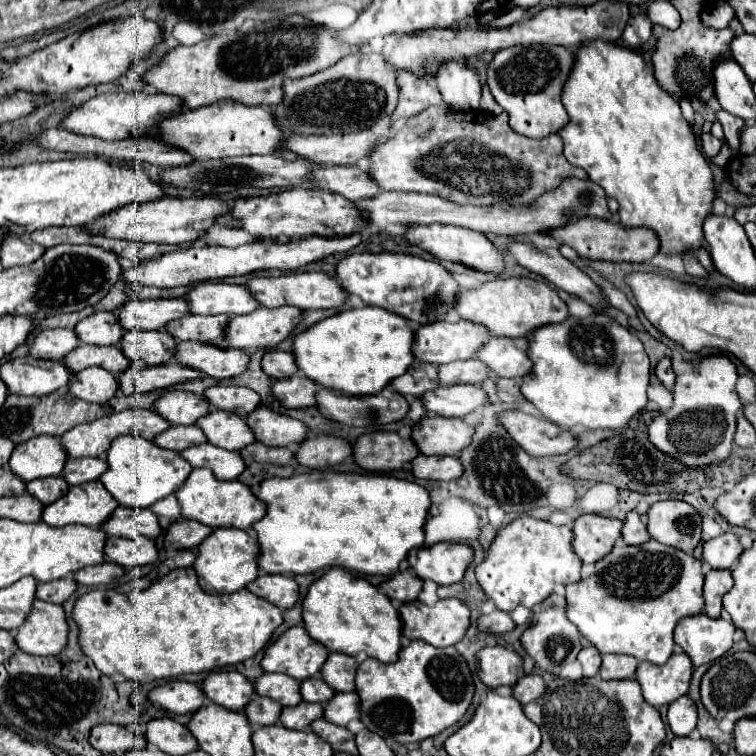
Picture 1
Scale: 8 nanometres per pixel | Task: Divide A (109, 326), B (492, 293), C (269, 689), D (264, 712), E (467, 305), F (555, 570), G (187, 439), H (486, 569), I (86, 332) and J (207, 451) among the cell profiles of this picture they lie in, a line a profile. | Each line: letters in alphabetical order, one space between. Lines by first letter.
A I
B E
C
D
F H
G
J

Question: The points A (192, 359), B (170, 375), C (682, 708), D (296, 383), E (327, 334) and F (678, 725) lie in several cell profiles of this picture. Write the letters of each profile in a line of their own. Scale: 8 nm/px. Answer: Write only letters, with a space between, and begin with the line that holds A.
A
B
C F
D
E

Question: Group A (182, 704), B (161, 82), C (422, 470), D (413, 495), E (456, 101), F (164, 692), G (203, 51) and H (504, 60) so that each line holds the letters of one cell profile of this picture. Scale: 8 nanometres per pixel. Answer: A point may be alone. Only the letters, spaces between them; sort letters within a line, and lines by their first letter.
A F
B G
C
D
E
H

